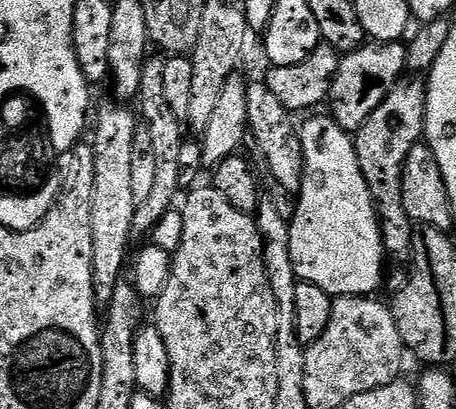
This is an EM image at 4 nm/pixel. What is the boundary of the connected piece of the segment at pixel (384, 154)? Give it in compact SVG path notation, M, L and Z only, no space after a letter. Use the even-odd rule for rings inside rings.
M409 79L399 81L393 91L380 104L380 107L377 107L364 125L353 134L356 159L360 159L360 171L364 171L364 179L372 191L374 206L378 208L378 220L382 226L382 240L385 242L384 257L387 262L402 261L405 257L407 260L414 251L416 225L404 211L402 168L408 159L408 151L412 151L414 147L420 144L426 132L426 81L422 79L412 80L416 81L409 81ZM382 193L390 193L387 195L386 201L382 198Z

